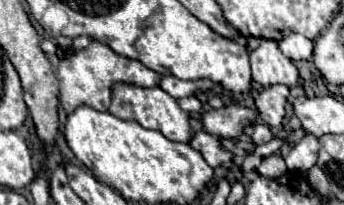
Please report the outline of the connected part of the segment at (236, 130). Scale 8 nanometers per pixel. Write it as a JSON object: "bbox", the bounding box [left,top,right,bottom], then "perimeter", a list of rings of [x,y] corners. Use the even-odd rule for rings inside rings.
{"bbox":[203,104,257,138],"perimeter":[[[239,104],[223,106],[219,110],[209,110],[203,116],[203,128],[209,134],[221,138],[239,138],[247,124],[255,124],[257,112]]]}

